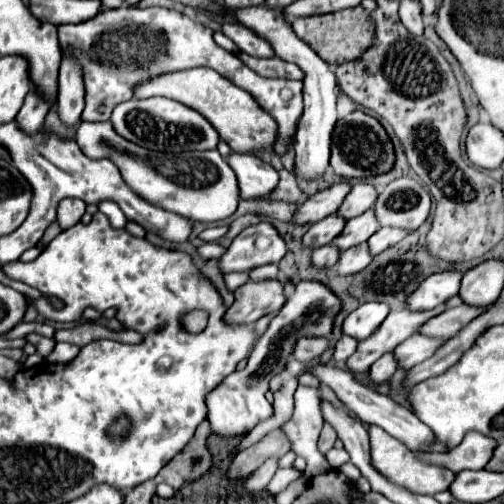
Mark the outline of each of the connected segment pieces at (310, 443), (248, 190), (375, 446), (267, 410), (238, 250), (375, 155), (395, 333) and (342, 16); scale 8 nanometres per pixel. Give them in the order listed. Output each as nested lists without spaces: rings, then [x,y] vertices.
[[[297,387],[295,411],[293,411],[291,419],[281,425],[281,431],[285,433],[285,437],[291,443],[291,451],[297,457],[303,457],[307,461],[307,471],[303,475],[311,477],[311,479],[317,477],[317,475],[323,475],[325,471],[331,469],[327,459],[325,459],[325,455],[317,449],[317,439],[319,439],[319,433],[321,433],[321,427],[323,427],[323,415],[321,415],[319,403],[321,403],[321,395],[319,395],[317,389],[313,389],[313,387]]]
[[[231,153],[227,163],[235,171],[235,175],[237,175],[241,199],[265,197],[279,183],[279,173],[269,163],[263,163],[255,155]]]
[[[369,427],[369,443],[371,443],[371,463],[373,467],[391,483],[399,485],[399,487],[405,487],[407,491],[411,493],[417,493],[417,495],[435,495],[439,491],[445,491],[449,489],[455,473],[449,471],[449,469],[441,469],[437,465],[427,465],[427,463],[421,463],[419,459],[415,459],[411,455],[411,451],[397,439],[393,439],[389,433],[381,431],[379,427]]]
[[[301,281],[287,297],[287,303],[279,311],[279,315],[271,321],[269,329],[257,339],[249,363],[243,371],[235,371],[227,375],[225,381],[219,383],[207,395],[207,419],[213,427],[213,435],[219,437],[237,437],[249,433],[257,423],[269,419],[273,415],[273,405],[267,401],[265,393],[269,389],[269,379],[285,367],[285,355],[289,355],[295,347],[295,341],[303,335],[327,337],[333,327],[333,319],[339,313],[339,299],[317,281]]]
[[[271,223],[251,225],[241,231],[225,255],[219,259],[221,273],[245,271],[249,273],[255,267],[279,263],[285,255],[285,241],[279,237]]]
[[[353,111],[345,119],[337,121],[333,129],[333,145],[331,145],[331,167],[333,173],[343,179],[367,179],[373,175],[389,173],[395,165],[395,149],[393,143],[383,129],[383,125],[363,111]]]
[[[439,305],[433,311],[423,311],[423,313],[415,313],[415,311],[407,311],[407,309],[391,311],[387,315],[387,319],[381,323],[381,327],[371,337],[359,341],[357,351],[345,361],[345,365],[355,375],[367,373],[369,367],[381,355],[385,355],[385,351],[393,351],[401,341],[405,341],[407,337],[417,333],[419,325],[423,325],[433,315],[439,315],[441,311],[445,311],[445,305]]]
[[[359,5],[359,7],[351,7],[351,9],[327,13],[327,15],[293,19],[293,31],[321,59],[325,59],[331,65],[337,65],[337,63],[343,63],[343,61],[357,59],[369,47],[369,43],[373,41],[375,25],[373,25],[373,19],[369,17],[369,13]]]

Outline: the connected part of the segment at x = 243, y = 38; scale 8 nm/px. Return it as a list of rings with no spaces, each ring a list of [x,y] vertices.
[[[225,23],[223,33],[239,47],[239,51],[245,51],[247,55],[253,55],[253,57],[273,57],[275,55],[269,41],[259,37],[249,27],[243,27],[239,23]]]

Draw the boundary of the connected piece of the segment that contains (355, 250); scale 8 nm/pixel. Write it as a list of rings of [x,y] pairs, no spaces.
[[[361,243],[359,247],[351,247],[347,251],[341,251],[341,259],[337,261],[337,265],[333,267],[337,271],[337,275],[353,275],[361,269],[365,269],[371,263],[371,255],[367,249],[367,243]]]

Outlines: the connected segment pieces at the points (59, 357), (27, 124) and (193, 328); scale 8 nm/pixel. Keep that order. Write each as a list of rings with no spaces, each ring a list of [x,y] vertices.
[[[57,343],[51,351],[51,355],[45,357],[47,363],[69,363],[79,353],[79,347],[69,343]]]
[[[29,91],[21,111],[15,117],[15,123],[17,127],[21,127],[21,131],[27,131],[29,135],[39,133],[47,111],[49,111],[49,105],[41,99],[41,95],[37,91]]]
[[[191,311],[189,315],[183,317],[183,325],[185,325],[185,329],[191,331],[191,333],[203,331],[205,325],[207,325],[207,315],[205,315],[205,311]]]

